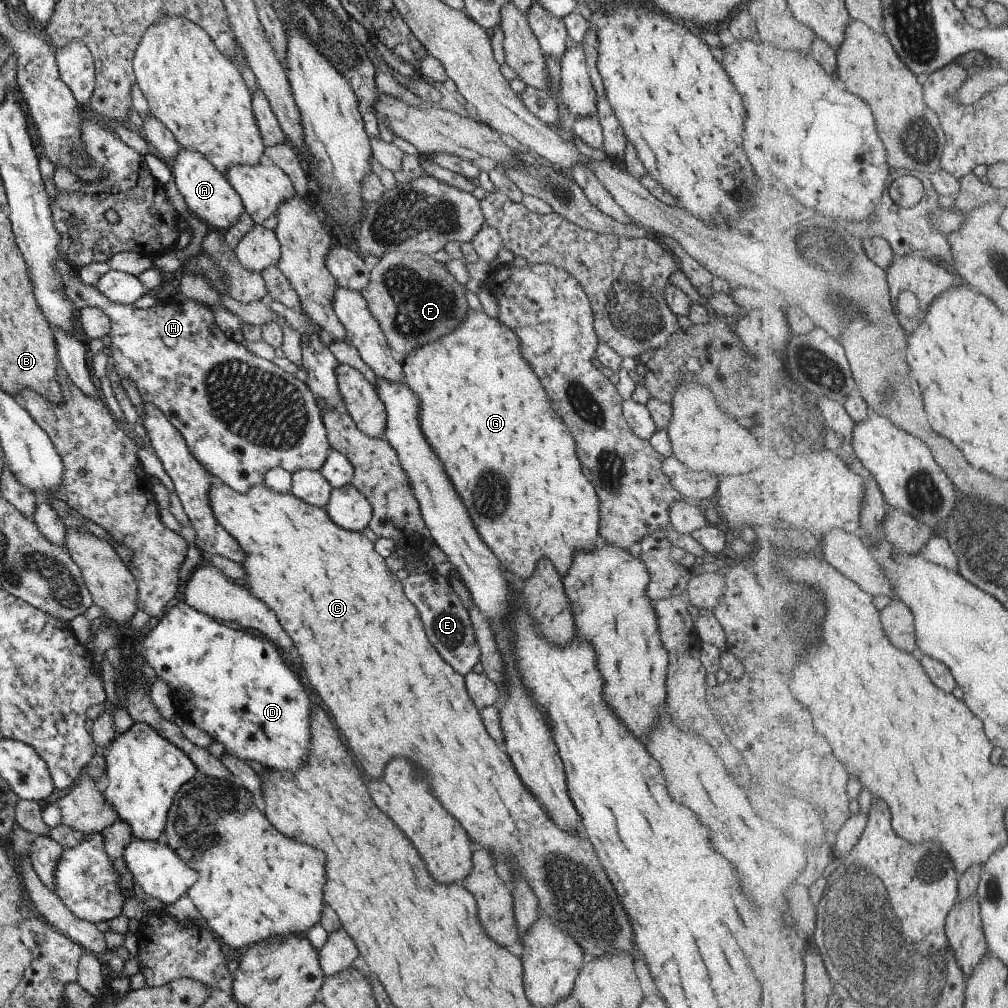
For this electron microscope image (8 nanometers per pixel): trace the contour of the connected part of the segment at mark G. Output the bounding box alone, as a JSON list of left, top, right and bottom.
[402,309,599,583]

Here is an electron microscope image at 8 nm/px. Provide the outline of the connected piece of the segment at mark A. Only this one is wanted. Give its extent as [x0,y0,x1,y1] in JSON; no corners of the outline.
[170,147,244,232]

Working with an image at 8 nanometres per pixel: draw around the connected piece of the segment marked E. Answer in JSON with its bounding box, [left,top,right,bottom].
[402,571,480,676]

